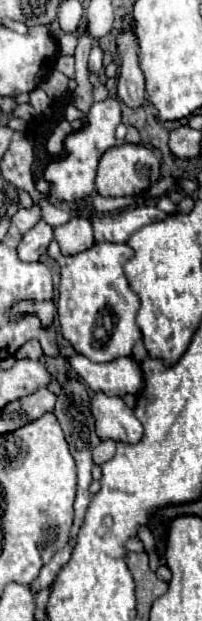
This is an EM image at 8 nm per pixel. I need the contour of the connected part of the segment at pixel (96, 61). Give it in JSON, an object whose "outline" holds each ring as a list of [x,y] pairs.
{"outline":[[[95,45],[91,49],[91,55],[89,55],[89,71],[97,73],[101,67],[103,67],[103,51],[99,45]]]}

